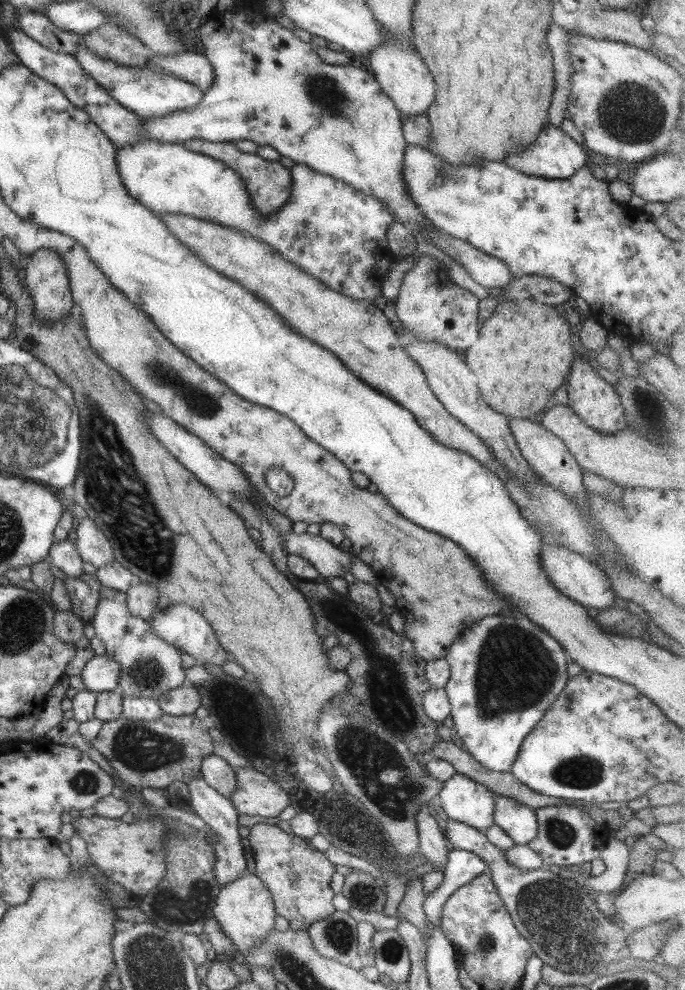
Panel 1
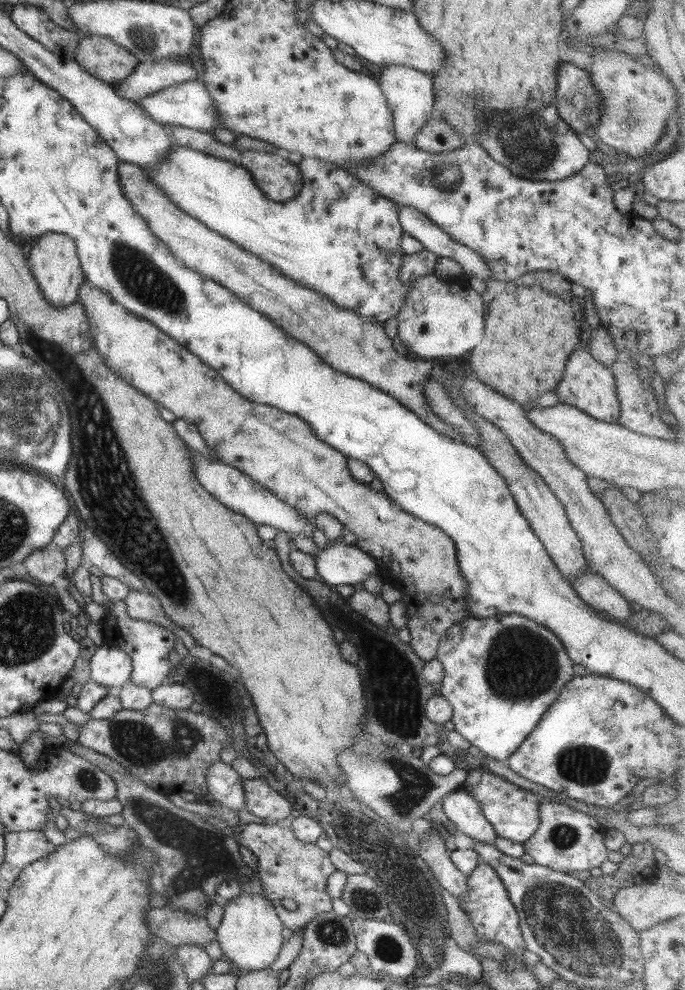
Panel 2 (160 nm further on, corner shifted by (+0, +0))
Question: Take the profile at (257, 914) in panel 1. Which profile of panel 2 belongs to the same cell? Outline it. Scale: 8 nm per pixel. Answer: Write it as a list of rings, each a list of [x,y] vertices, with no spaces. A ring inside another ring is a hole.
[[[242,892],[235,900],[224,904],[222,919],[215,930],[221,956],[238,974],[267,969],[285,942],[281,937],[283,927],[274,907],[263,895]]]

